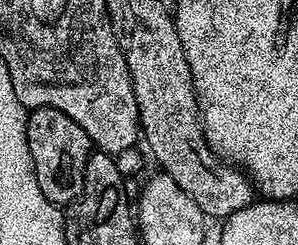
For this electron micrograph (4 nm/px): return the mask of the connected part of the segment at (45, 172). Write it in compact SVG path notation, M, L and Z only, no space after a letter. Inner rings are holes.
M36 108L26 118L26 141L32 154L32 166L36 170L36 182L40 182L40 190L48 202L59 206L69 206L82 194L82 183L86 173L86 159L91 154L92 145L88 134L68 114L55 108Z

